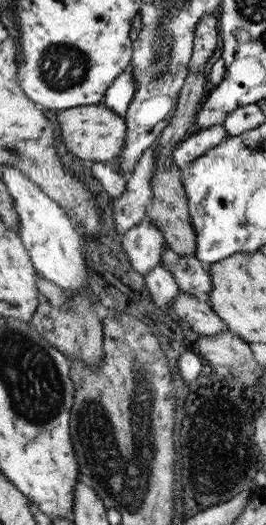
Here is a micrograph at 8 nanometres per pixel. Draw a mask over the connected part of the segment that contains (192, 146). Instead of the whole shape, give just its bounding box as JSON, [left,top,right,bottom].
[171,124,227,170]

